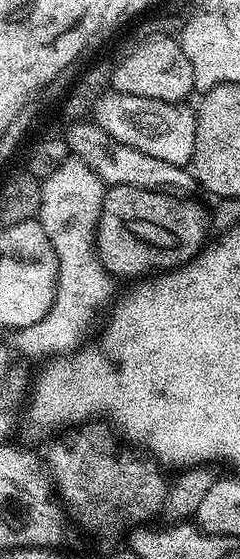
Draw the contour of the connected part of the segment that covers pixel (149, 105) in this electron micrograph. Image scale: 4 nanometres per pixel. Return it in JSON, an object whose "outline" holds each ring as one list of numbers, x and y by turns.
{"outline":[[120,95,103,99,102,103,95,106,92,118,95,122,101,120,102,125,110,130,109,136,111,134,118,135,120,144,128,144,148,156,156,156,156,160,168,160,168,164,189,167,193,163,198,128,198,115,193,105,190,106,186,102,152,100,148,96]]}

